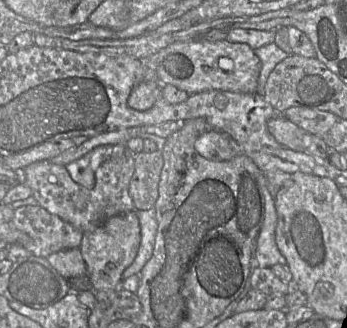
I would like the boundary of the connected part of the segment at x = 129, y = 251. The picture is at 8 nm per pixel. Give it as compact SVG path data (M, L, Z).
M136 211L113 216L94 231L83 233L80 250L94 292L119 287L124 270L134 261L137 255L140 241L140 224Z

